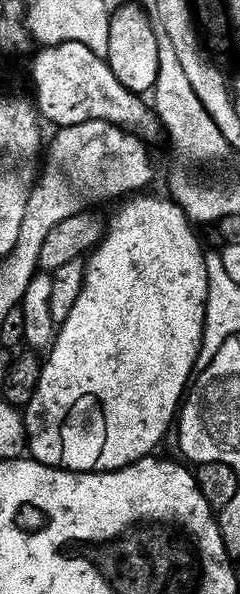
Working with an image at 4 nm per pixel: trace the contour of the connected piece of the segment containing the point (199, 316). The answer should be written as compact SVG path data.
M139 194L134 198L128 199L123 209L116 214L115 217L106 225L105 235L99 241L97 247L90 253L89 259L86 261L87 273L85 274L85 286L81 290L81 298L77 298L77 306L73 306L73 314L69 314L69 318L58 329L55 337L55 345L52 346L49 355L46 357L43 364L43 373L41 374L41 382L37 394L33 398L33 402L25 409L25 423L27 425L27 446L29 449L30 459L37 461L39 464L44 464L50 468L61 468L68 472L116 472L122 468L129 467L130 464L135 464L139 460L143 460L146 456L152 455L156 451L155 447L162 442L167 436L167 431L172 431L173 425L176 423L180 407L185 399L185 393L188 391L189 385L192 383L193 377L196 375L194 364L197 362L199 351L202 348L203 335L205 334L206 326L206 304L207 295L209 294L209 278L206 274L206 258L205 248L199 245L199 240L195 237L196 229L193 227L187 215L180 210L174 200L159 196L143 196L147 194Z

